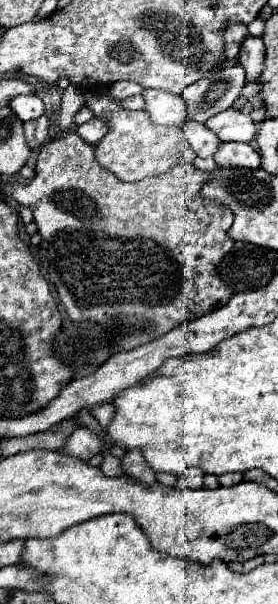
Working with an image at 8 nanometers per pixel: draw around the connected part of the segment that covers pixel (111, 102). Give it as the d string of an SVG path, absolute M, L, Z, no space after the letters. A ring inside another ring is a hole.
M87 92L85 106L93 112L93 116L109 122L109 132L95 144L95 158L105 170L115 174L119 180L139 182L143 178L169 172L177 164L193 162L193 150L179 128L155 126L147 112L127 110L119 106L119 100L109 98L109 94L105 92Z

